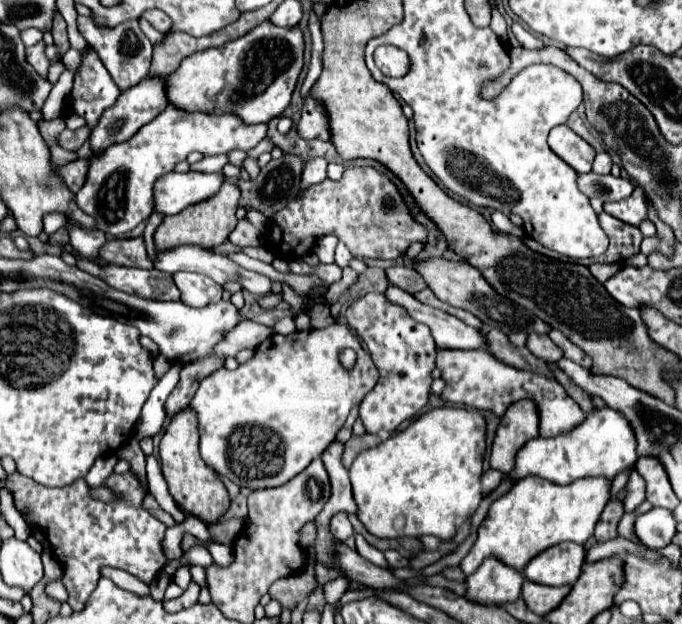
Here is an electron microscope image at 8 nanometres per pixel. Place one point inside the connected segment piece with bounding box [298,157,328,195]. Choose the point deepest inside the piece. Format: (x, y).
(314, 171)

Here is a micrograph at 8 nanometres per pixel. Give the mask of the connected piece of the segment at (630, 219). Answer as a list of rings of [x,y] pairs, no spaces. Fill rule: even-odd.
[[[636,187],[634,195],[630,195],[630,199],[622,199],[616,203],[604,203],[604,211],[628,225],[638,227],[646,219],[646,201],[644,201],[640,187]]]

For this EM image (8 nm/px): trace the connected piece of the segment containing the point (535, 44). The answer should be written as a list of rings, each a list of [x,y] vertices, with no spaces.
[[[513,22],[512,31],[521,46],[528,49],[543,49],[546,44],[536,38],[532,33],[528,32],[521,24]]]

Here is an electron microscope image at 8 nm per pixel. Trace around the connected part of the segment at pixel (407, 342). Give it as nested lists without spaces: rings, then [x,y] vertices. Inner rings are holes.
[[[368,293],[360,297],[356,303],[352,303],[346,309],[346,319],[350,329],[366,343],[372,361],[380,371],[378,383],[360,403],[360,419],[366,427],[366,433],[374,433],[374,435],[394,433],[406,419],[412,419],[428,403],[430,383],[432,383],[430,371],[434,369],[434,359],[436,359],[436,345],[430,335],[430,329],[422,327],[422,323],[414,323],[414,319],[406,319],[400,307],[394,307],[394,303],[390,303],[382,293]]]

